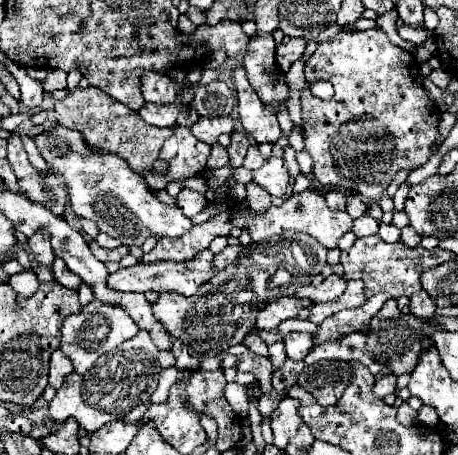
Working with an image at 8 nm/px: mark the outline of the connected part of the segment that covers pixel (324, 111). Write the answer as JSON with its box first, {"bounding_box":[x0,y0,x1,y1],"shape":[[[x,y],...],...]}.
{"bounding_box":[302,28,440,200],"shape":[[[372,28],[372,30],[364,30],[364,32],[338,32],[336,36],[332,36],[326,42],[320,42],[316,52],[306,60],[304,72],[306,72],[306,80],[308,84],[316,82],[316,80],[328,80],[334,86],[334,96],[330,100],[320,100],[316,98],[308,88],[302,92],[302,130],[304,130],[304,146],[312,156],[312,174],[314,178],[324,184],[324,186],[344,186],[350,188],[370,200],[378,200],[378,196],[382,196],[382,192],[388,188],[388,184],[392,182],[392,178],[396,176],[396,172],[400,170],[414,170],[418,166],[422,166],[428,158],[430,158],[430,148],[438,136],[438,120],[440,120],[440,108],[430,100],[430,96],[426,94],[426,90],[422,88],[420,80],[414,76],[414,56],[398,46],[394,46],[390,42],[390,38],[384,34],[382,28]]]}

